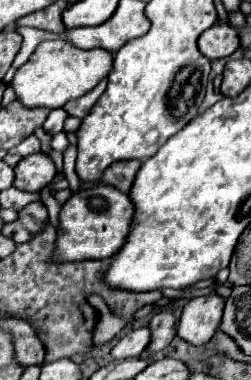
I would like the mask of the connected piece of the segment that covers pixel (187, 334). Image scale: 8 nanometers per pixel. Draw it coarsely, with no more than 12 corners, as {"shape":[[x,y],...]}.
{"shape":[[218,294],[186,302],[176,334],[206,344],[220,326]]}

